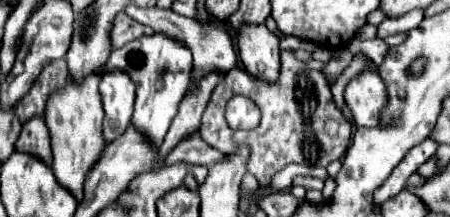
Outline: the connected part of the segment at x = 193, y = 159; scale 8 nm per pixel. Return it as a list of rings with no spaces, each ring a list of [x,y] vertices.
[[[199,133],[183,139],[183,143],[179,143],[165,159],[165,165],[173,165],[173,163],[179,163],[179,161],[185,161],[189,165],[215,165],[219,161],[225,161],[227,155],[217,151],[215,147],[207,145]]]

